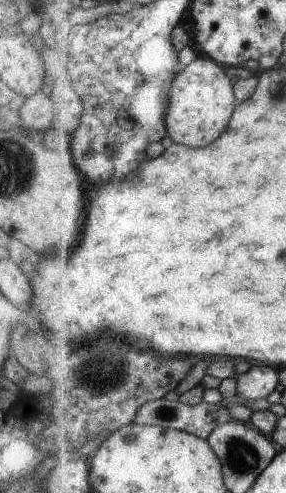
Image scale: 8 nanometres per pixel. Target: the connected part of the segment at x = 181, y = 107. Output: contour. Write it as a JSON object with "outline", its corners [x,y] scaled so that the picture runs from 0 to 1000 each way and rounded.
{"outline":[[[696,116],[643,134],[608,158],[580,239],[587,270],[605,286],[647,290],[661,298],[724,298],[794,266],[836,205],[818,170],[780,138],[738,116]]]}

